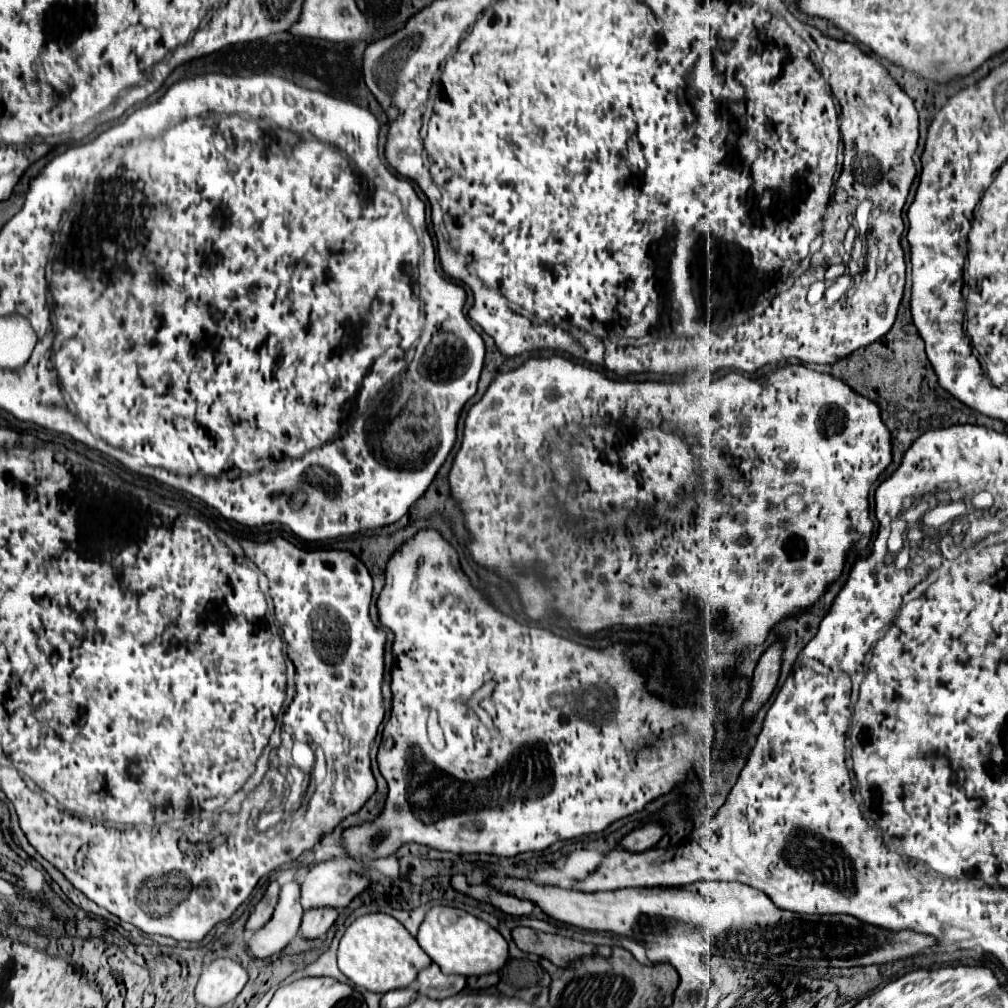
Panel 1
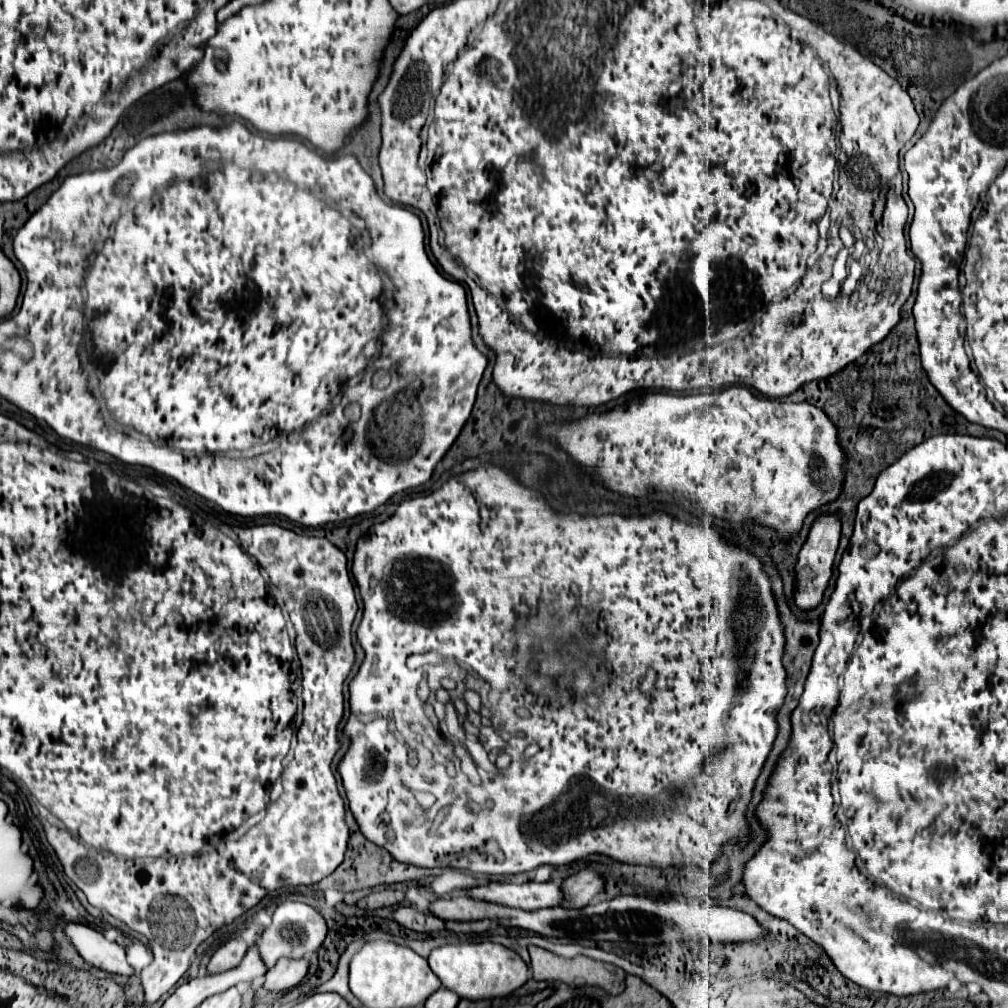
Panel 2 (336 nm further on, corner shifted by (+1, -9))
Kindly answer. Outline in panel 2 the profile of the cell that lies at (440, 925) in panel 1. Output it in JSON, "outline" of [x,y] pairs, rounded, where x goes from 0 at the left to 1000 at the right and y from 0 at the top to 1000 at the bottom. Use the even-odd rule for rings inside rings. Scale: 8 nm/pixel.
{"outline":[[[456,934],[433,939],[429,941],[425,955],[442,981],[466,993],[500,989],[510,981],[514,981],[516,977],[520,977],[524,971],[524,959],[516,951],[516,947],[488,934]]]}

